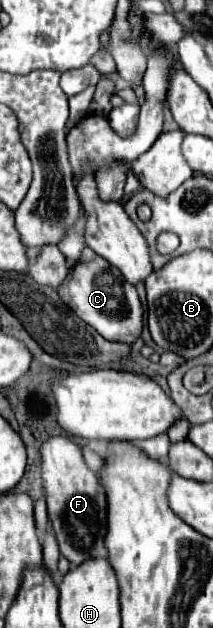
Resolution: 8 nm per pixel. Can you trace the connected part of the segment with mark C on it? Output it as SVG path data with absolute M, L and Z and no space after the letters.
M84 249L80 261L70 269L68 277L58 287L60 299L90 327L94 327L104 339L134 343L142 333L142 305L136 293L136 287L126 283L122 273L112 267L104 257L92 253L92 249Z

